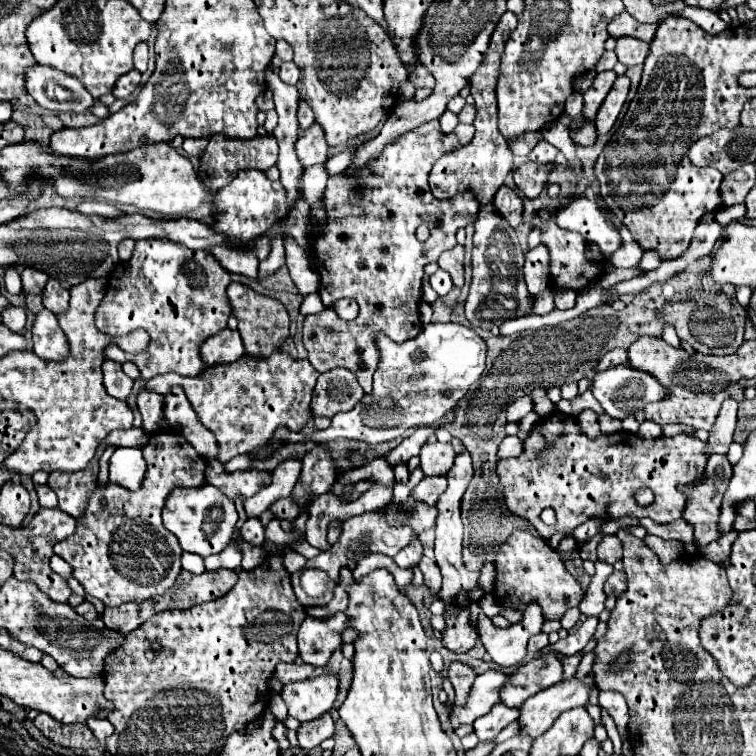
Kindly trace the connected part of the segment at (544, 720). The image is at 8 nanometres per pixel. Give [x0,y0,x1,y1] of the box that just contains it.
[519,673,593,739]

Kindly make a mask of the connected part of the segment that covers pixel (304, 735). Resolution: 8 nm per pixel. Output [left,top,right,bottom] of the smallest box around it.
[297,713,335,751]

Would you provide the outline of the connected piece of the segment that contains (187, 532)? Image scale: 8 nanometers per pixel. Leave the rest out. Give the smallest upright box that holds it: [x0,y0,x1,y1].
[163,485,239,557]

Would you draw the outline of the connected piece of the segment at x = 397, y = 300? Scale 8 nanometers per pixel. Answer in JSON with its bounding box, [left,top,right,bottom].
[303,121,479,393]

